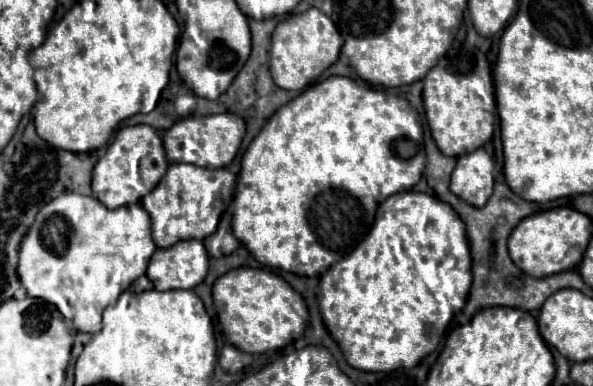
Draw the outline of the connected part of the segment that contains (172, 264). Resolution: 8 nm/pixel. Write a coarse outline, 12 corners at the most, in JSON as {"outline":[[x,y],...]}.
{"outline":[[200,240],[158,248],[146,276],[156,290],[194,288],[208,274]]}

